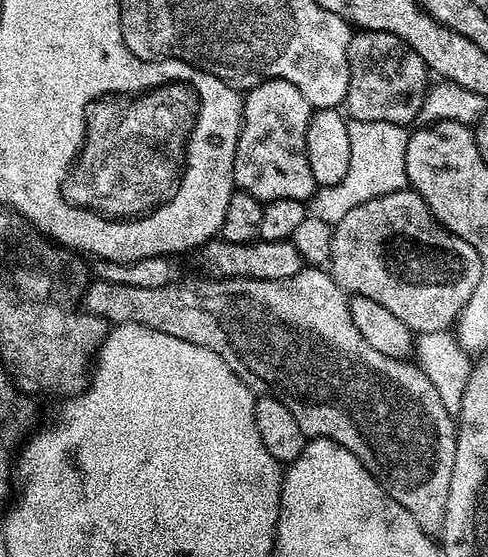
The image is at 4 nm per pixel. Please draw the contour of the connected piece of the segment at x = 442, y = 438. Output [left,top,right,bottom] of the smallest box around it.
[83,268,457,536]

